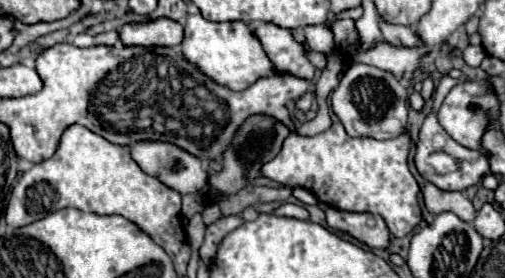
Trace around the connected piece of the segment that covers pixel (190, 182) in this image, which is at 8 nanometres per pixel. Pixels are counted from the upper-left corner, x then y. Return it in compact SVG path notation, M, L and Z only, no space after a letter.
M137 141L129 149L147 175L157 177L181 195L197 193L207 185L207 173L201 169L201 161L171 143Z

